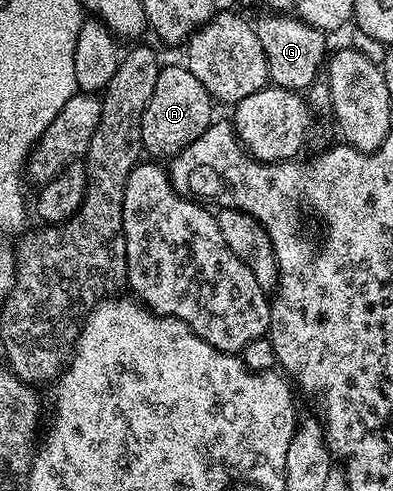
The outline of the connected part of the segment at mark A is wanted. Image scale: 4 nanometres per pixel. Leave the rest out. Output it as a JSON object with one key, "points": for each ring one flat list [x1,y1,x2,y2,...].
{"points":[[181,63,159,67,156,90,152,90,152,98,148,98,142,119,143,149,154,155,151,157,169,158,184,150,184,146,196,142,212,123,210,104,212,97,208,90,204,90,204,86]]}

